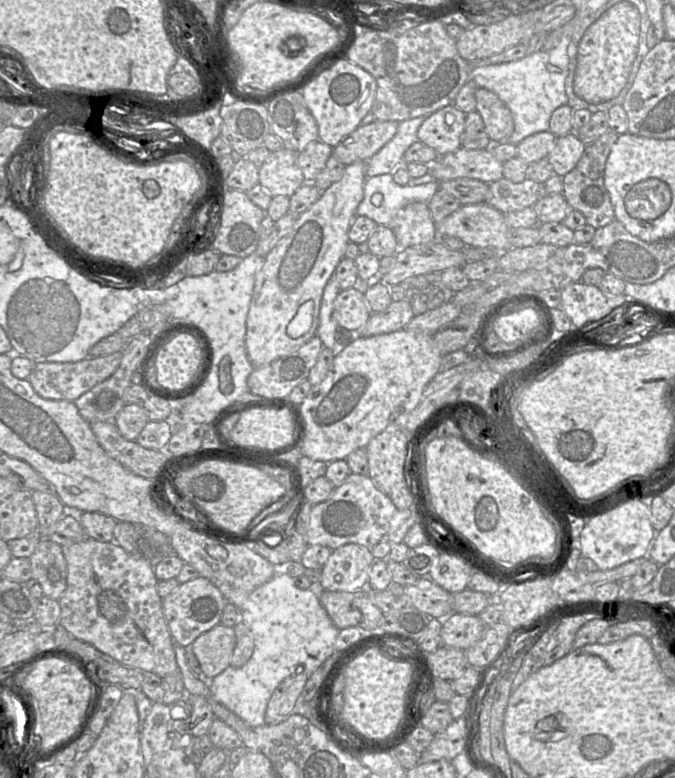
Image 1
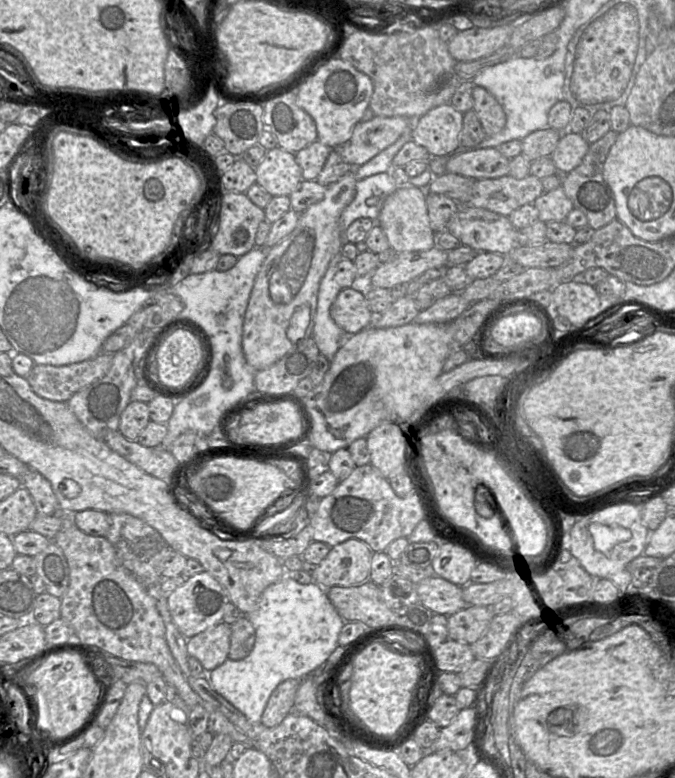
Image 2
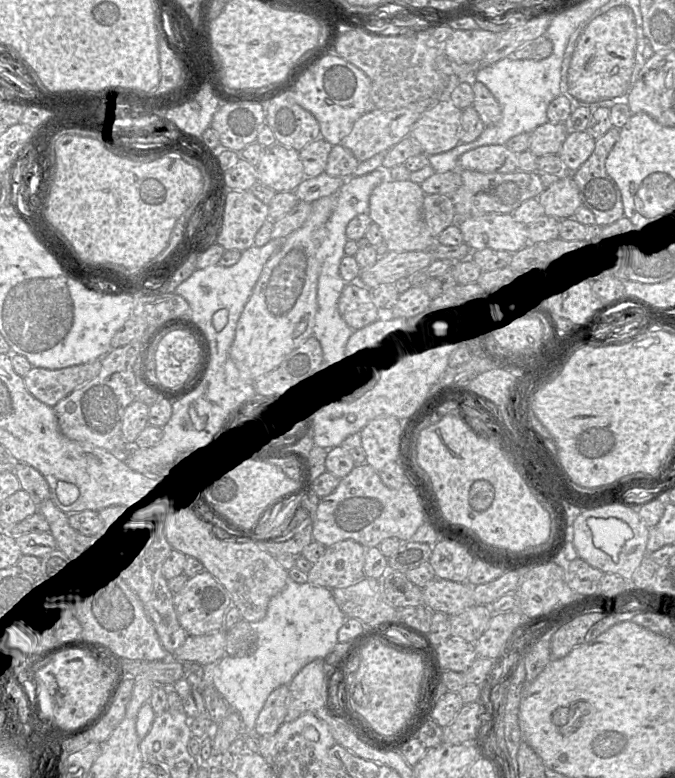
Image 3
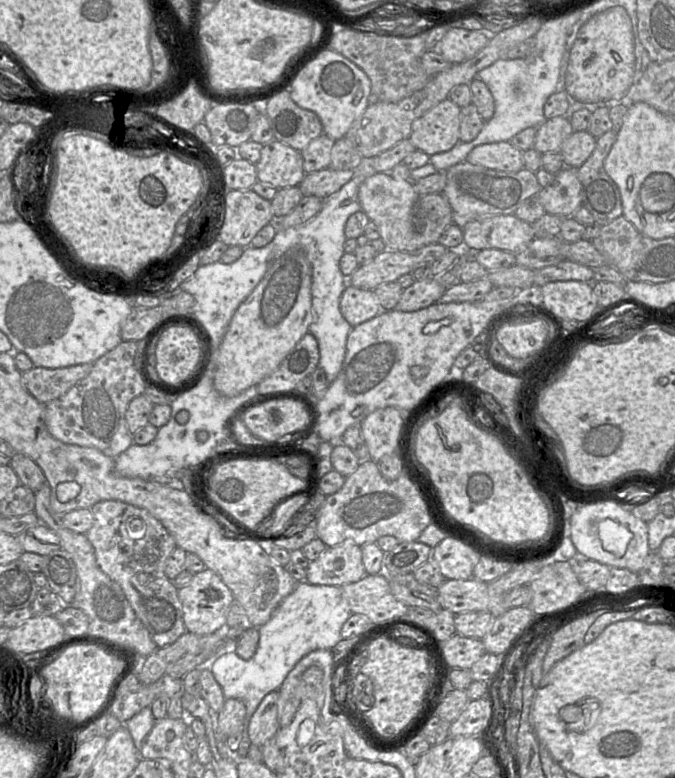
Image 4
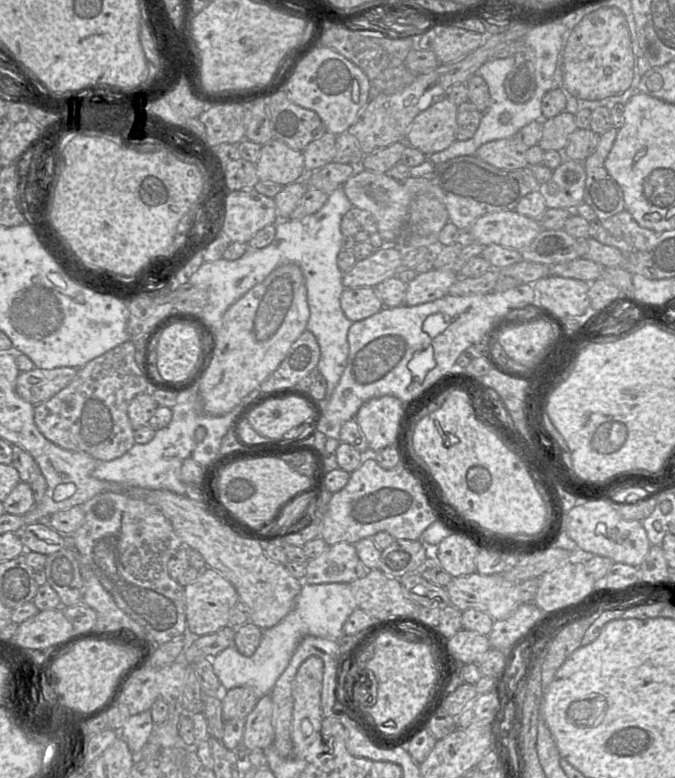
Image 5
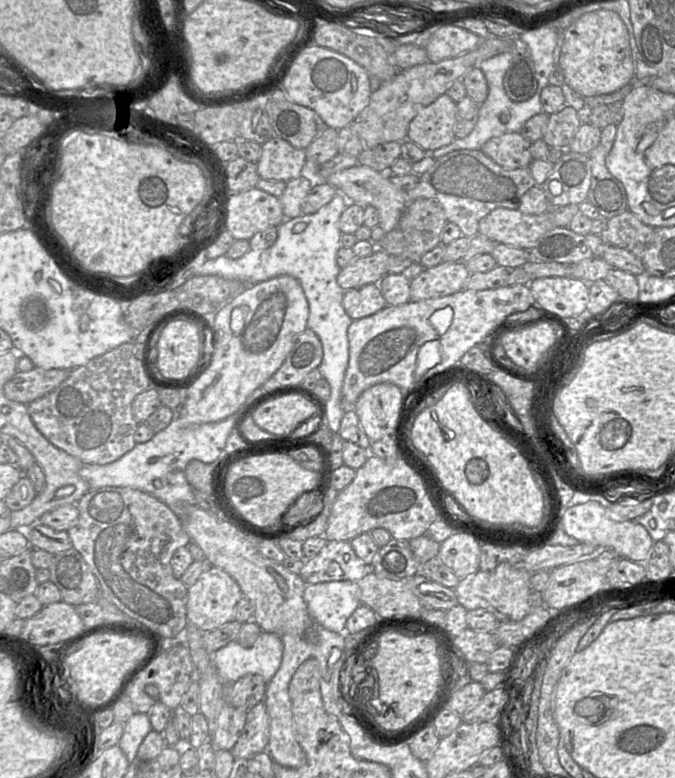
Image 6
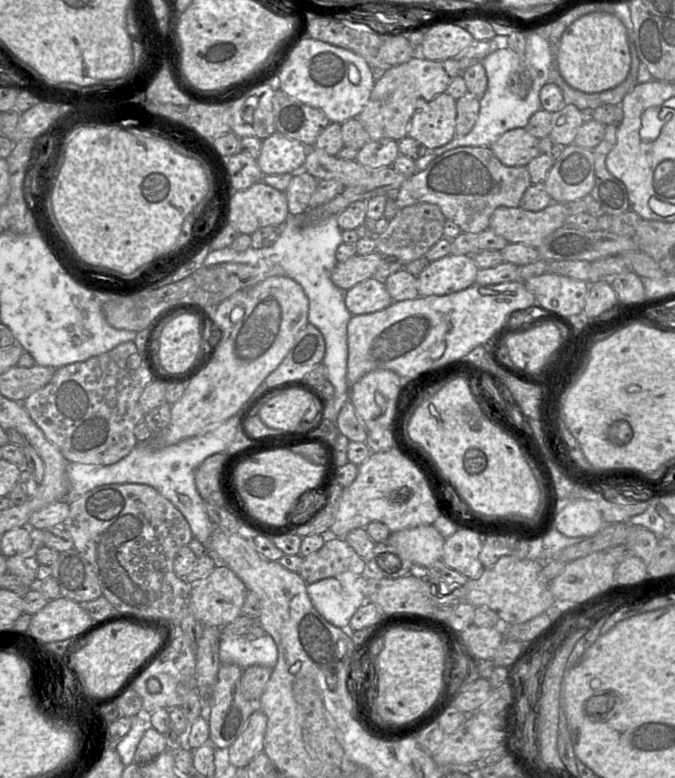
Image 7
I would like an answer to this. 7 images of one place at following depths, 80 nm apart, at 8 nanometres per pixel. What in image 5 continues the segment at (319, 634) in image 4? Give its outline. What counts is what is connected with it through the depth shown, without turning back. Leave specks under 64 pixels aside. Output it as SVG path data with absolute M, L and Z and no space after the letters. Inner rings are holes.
M303 584L293 610L275 626L262 630L260 644L252 656L242 655L233 642L212 658L213 669L223 691L244 686L253 688L259 698L269 695L305 637L339 640L343 636L344 623L356 609L357 603L349 584Z

